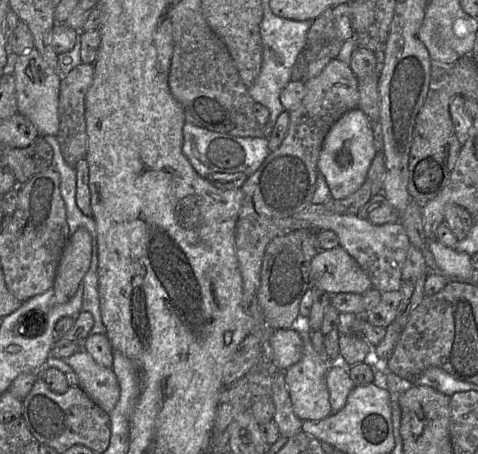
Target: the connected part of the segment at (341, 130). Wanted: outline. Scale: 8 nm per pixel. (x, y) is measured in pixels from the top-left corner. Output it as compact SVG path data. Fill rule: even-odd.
M358 107L345 113L331 127L324 139L317 168L325 177L333 199L347 198L363 185L376 152L371 121Z

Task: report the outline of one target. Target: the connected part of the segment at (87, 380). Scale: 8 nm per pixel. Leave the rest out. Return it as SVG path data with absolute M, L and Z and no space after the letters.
M83 349L63 360L76 374L78 386L109 415L120 397L119 383L113 370L96 363Z

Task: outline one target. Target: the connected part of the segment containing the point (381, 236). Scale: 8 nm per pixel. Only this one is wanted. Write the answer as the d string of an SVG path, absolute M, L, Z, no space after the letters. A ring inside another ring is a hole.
M310 204L291 218L285 219L285 231L298 229L307 229L312 232L334 231L338 236L339 246L357 261L368 275L373 287L381 293L400 291L403 284L402 269L411 242L399 222L374 225L357 215L341 215L327 210L323 204Z

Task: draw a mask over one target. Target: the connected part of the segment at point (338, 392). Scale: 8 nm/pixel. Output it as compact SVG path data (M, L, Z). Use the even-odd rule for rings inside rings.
M342 357L337 360L329 360L329 368L326 374L326 383L329 390L329 402L332 413L342 409L347 401L348 395L355 386L348 374L348 367Z

